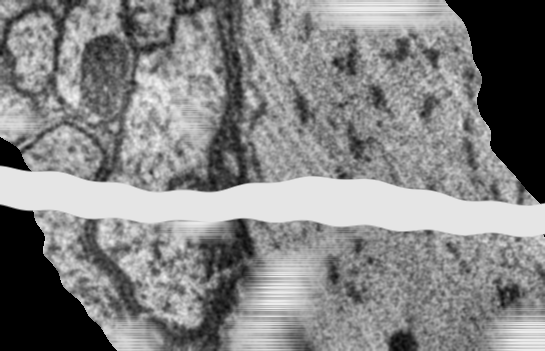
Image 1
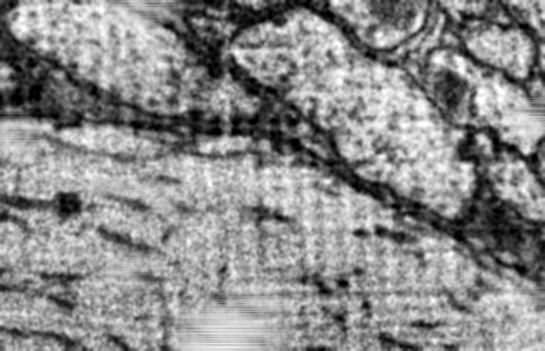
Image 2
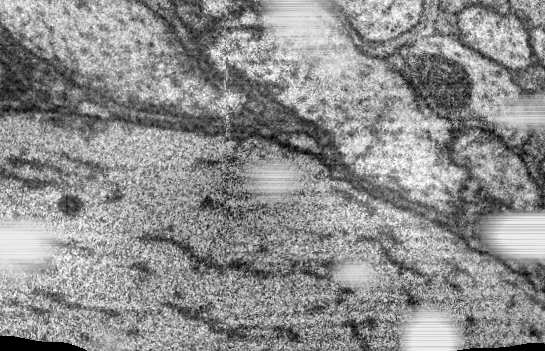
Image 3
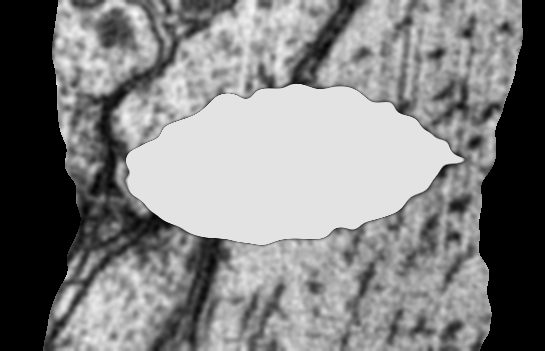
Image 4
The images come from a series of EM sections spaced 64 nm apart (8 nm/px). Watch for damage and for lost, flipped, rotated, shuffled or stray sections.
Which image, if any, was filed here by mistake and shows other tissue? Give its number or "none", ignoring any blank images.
none

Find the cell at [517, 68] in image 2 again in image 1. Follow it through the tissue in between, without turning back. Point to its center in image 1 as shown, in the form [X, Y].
[31, 41]

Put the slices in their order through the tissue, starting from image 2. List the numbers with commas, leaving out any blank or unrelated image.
2, 4, 3, 1

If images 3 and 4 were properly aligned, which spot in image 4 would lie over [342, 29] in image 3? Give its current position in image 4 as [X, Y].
[137, 86]

